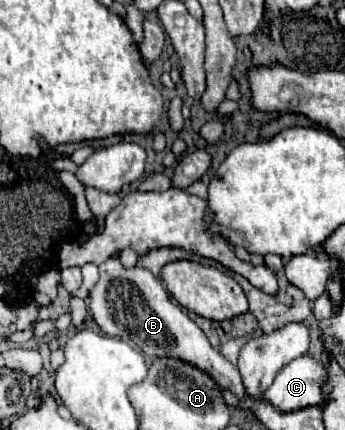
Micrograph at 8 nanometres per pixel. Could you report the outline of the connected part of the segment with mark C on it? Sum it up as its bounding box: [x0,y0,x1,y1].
[264,354,326,412]

